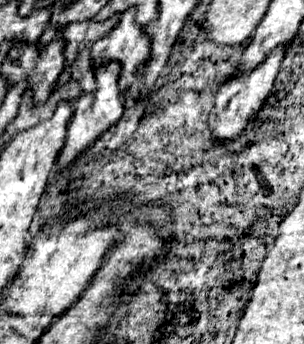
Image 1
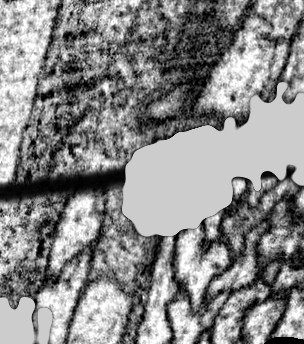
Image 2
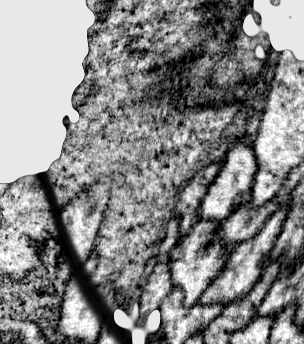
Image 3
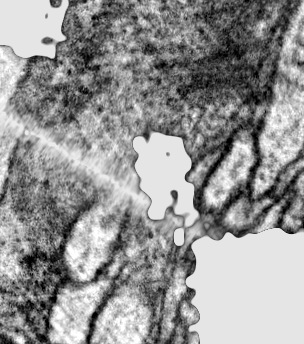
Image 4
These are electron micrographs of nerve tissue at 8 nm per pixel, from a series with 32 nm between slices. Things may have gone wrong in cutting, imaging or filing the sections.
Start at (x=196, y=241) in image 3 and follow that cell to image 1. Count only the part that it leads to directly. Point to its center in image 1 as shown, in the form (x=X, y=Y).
(x=127, y=42)

